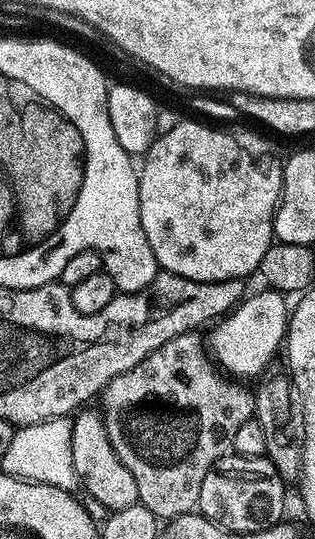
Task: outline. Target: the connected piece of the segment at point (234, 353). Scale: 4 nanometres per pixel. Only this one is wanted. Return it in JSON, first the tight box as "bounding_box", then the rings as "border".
{"bounding_box":[211,291,289,379],"border":[[[276,291],[264,292],[257,293],[254,297],[246,296],[228,314],[229,325],[218,324],[216,326],[218,329],[217,334],[213,337],[213,349],[211,345],[212,356],[226,374],[237,379],[259,376],[264,371],[276,347],[278,350],[285,338],[285,330],[289,323],[287,305],[285,309],[286,298]]]}

